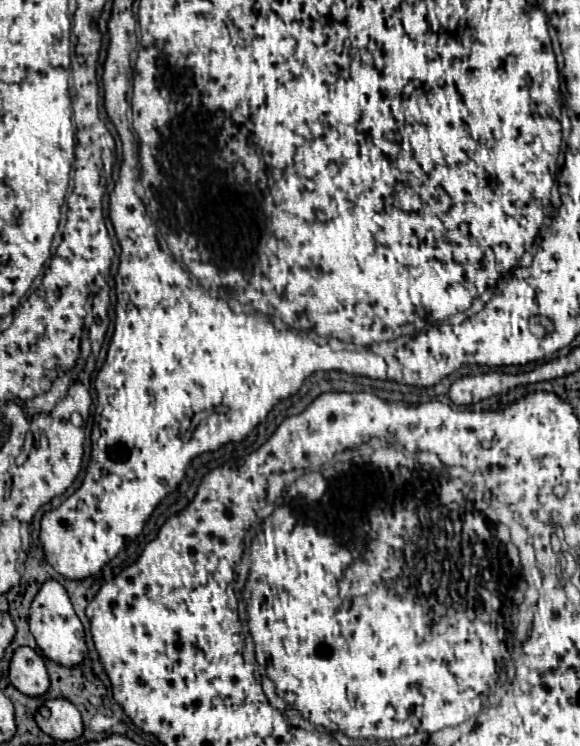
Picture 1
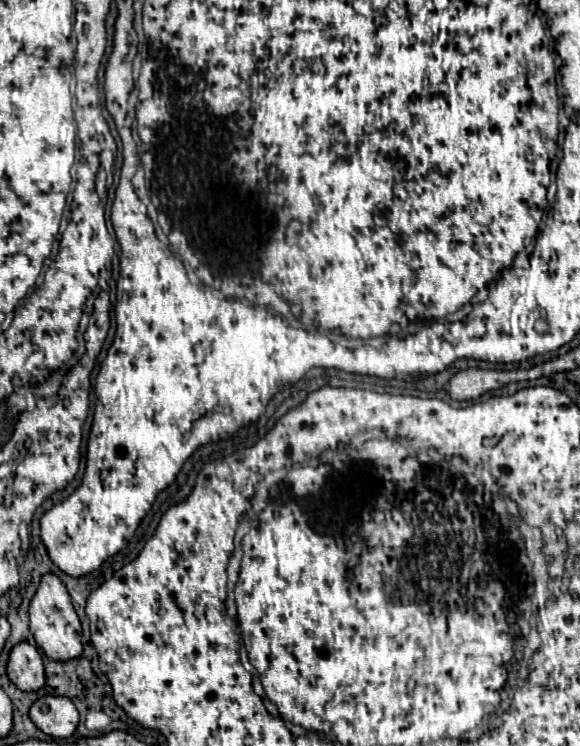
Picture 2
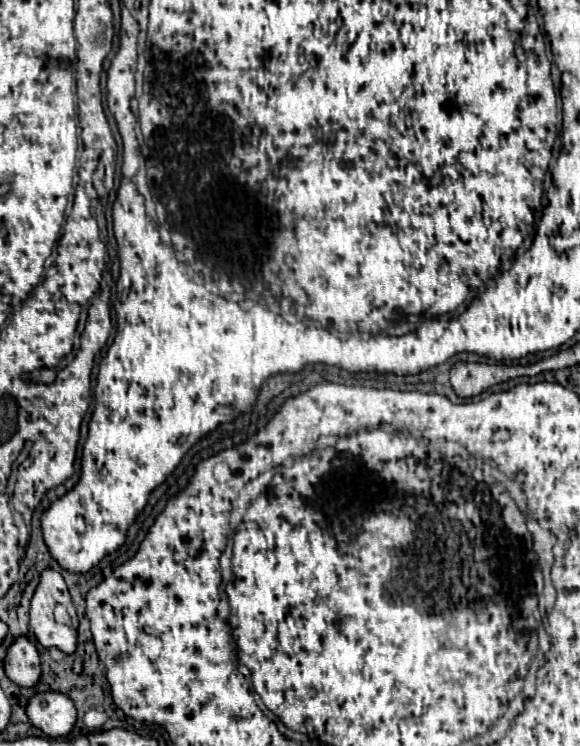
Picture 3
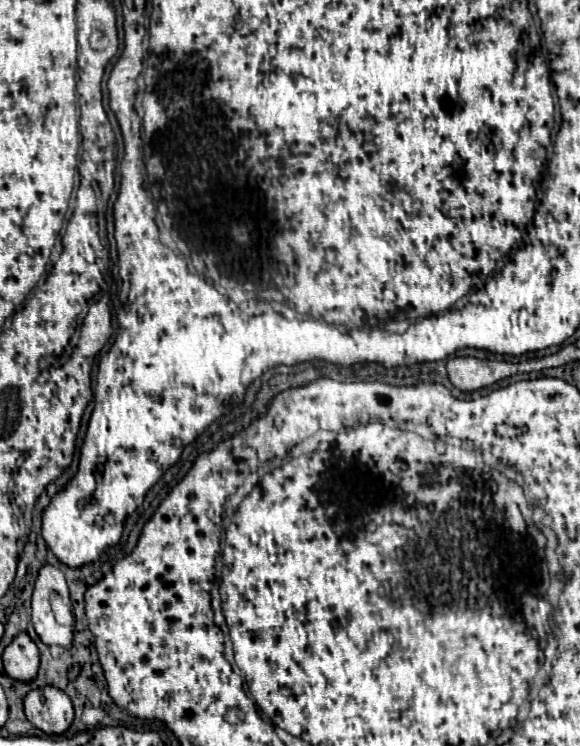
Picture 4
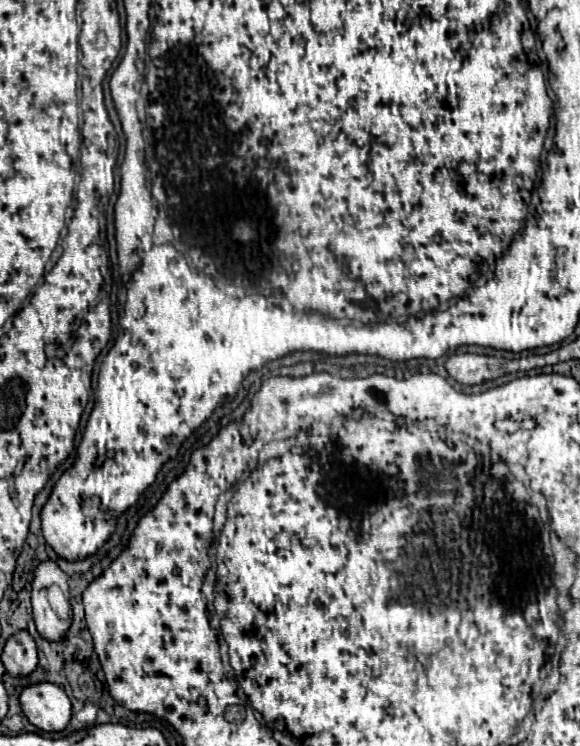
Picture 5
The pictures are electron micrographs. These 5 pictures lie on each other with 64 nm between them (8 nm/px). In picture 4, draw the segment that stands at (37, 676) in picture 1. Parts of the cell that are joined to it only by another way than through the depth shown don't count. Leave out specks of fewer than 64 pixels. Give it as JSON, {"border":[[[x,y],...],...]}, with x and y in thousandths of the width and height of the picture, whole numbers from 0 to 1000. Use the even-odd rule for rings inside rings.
{"border":[[[45,847],[28,853],[3,879],[7,901],[31,914],[55,914],[66,903],[69,874]]]}

